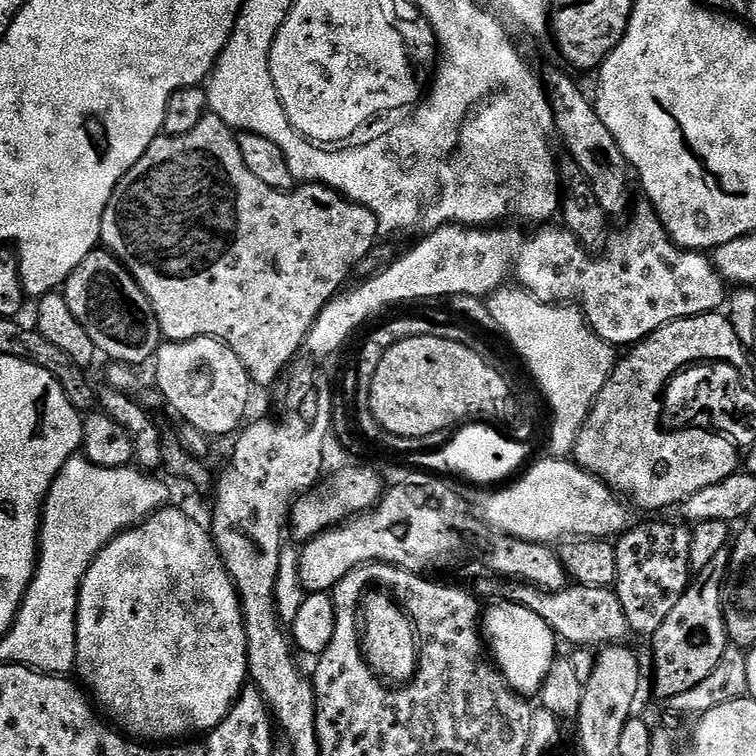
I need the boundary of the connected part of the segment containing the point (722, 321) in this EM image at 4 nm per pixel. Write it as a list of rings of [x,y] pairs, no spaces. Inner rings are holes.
[[[707,312],[704,316],[691,316],[670,322],[654,330],[629,352],[632,353],[621,364],[619,361],[613,367],[606,386],[592,403],[590,414],[576,439],[575,463],[592,476],[597,476],[625,501],[633,505],[636,503],[640,508],[683,505],[684,501],[698,494],[698,490],[706,490],[706,486],[718,486],[718,482],[734,475],[741,467],[742,452],[732,445],[727,436],[719,432],[712,436],[704,436],[704,432],[660,436],[660,432],[656,432],[656,392],[660,392],[664,376],[668,376],[668,372],[676,368],[676,364],[684,364],[684,360],[696,360],[696,356],[728,356],[728,360],[749,360],[749,353],[745,345],[738,342],[738,334],[734,334],[734,326],[730,326],[727,315],[720,312]]]

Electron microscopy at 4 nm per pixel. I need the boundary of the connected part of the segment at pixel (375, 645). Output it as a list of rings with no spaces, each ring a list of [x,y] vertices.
[[[371,591],[362,602],[362,647],[368,664],[383,679],[404,684],[415,676],[419,660],[415,628],[406,611],[385,591]]]

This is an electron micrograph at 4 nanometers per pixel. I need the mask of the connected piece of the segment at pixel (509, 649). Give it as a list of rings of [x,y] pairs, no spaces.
[[[495,603],[482,612],[482,635],[487,651],[514,691],[525,698],[535,697],[546,674],[550,674],[550,666],[558,659],[558,637],[534,610],[526,610],[521,604]]]

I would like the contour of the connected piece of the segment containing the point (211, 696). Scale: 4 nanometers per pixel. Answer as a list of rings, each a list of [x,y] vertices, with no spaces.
[[[169,506],[160,509],[148,519],[141,520],[135,528],[130,528],[115,536],[100,551],[80,587],[80,613],[76,619],[75,671],[80,672],[81,678],[79,677],[79,679],[82,681],[83,687],[90,693],[91,699],[101,709],[104,707],[112,715],[111,723],[121,733],[127,734],[137,741],[176,742],[181,738],[191,737],[188,736],[191,732],[207,734],[219,726],[222,718],[226,718],[226,714],[232,709],[232,704],[244,691],[246,681],[249,679],[248,647],[246,646],[244,615],[240,609],[240,596],[236,593],[236,583],[224,569],[222,558],[218,554],[216,544],[208,530],[198,526],[197,522],[192,521],[184,512]]]

